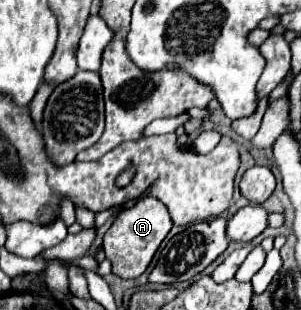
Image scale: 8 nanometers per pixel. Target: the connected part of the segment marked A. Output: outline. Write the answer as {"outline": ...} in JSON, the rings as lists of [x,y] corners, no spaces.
{"outline":[[[142,197],[132,207],[126,207],[116,215],[110,229],[104,233],[104,253],[112,261],[112,273],[122,279],[136,279],[140,277],[146,267],[150,265],[156,249],[160,247],[162,239],[172,229],[172,221],[168,209],[156,197]]]}

